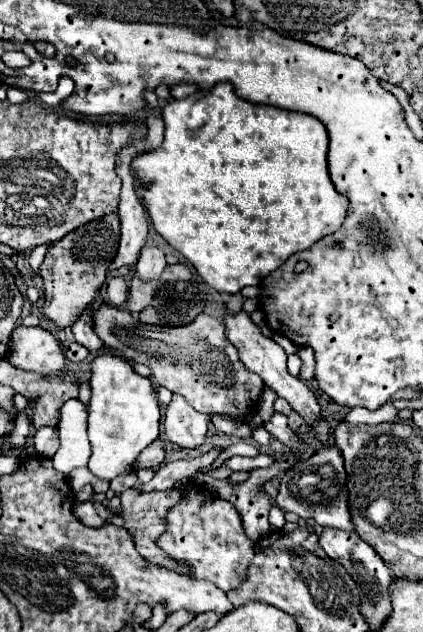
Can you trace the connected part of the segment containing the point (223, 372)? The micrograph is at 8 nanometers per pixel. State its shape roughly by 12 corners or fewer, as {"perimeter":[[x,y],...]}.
{"perimeter":[[89,304],[109,350],[197,412],[245,418],[263,380],[221,320],[135,324]]}

